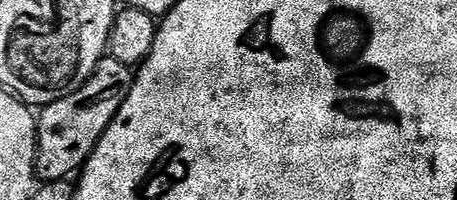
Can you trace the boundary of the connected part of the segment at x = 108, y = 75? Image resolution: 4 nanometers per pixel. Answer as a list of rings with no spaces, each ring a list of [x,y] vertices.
[[[107,57],[100,63],[95,76],[72,95],[61,97],[46,104],[38,112],[39,124],[39,158],[37,175],[47,183],[70,180],[76,173],[87,166],[87,158],[94,153],[117,117],[131,86],[135,83],[136,72],[126,67],[121,61]]]

